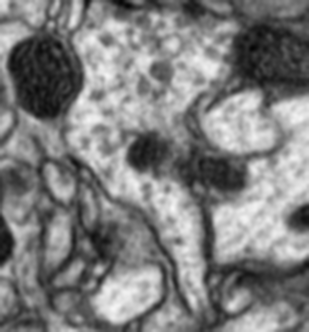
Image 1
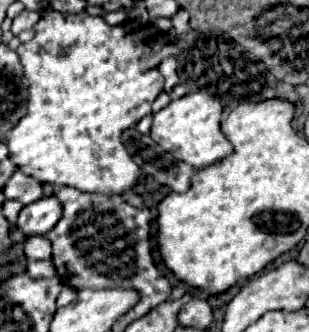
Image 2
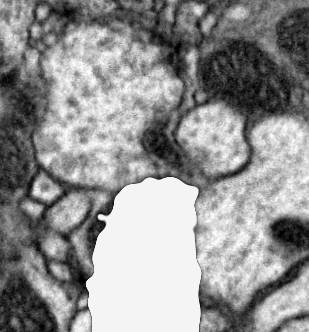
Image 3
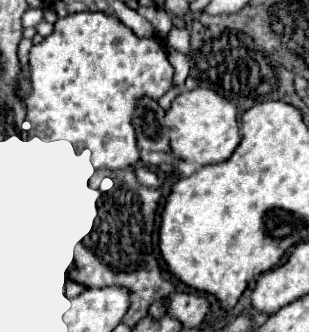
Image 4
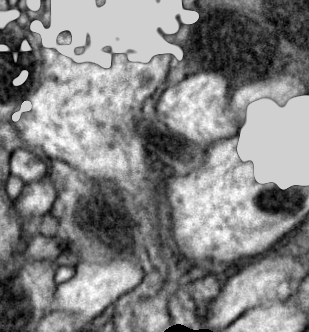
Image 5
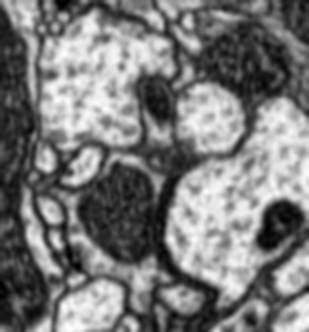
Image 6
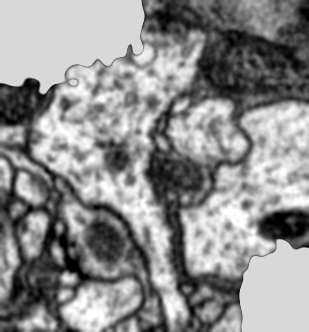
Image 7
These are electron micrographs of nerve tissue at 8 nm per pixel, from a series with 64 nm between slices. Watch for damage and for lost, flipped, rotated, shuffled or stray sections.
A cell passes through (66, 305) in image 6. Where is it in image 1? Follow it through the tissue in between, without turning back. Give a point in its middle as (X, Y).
(125, 294)

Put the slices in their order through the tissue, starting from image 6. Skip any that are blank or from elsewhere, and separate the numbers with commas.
6, 4, 3, 2, 5, 7, 1

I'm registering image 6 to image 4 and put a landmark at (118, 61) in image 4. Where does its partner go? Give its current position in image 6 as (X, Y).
(131, 48)

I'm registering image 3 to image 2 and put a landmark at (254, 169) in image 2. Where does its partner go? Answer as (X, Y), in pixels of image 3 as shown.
(278, 175)

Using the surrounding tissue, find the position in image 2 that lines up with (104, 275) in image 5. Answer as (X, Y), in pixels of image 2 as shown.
(105, 297)

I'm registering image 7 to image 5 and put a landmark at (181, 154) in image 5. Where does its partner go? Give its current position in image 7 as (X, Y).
(185, 179)

